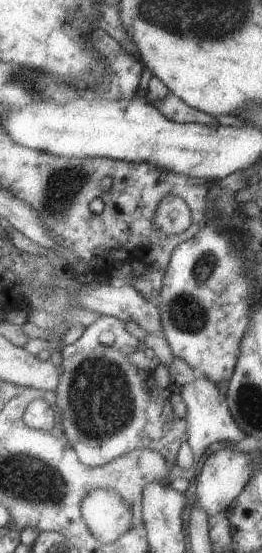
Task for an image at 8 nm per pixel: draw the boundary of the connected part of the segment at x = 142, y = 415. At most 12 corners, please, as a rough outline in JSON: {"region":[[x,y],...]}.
{"region":[[101,314],[61,353],[55,405],[87,466],[132,450],[175,465],[180,386],[127,355]]}

